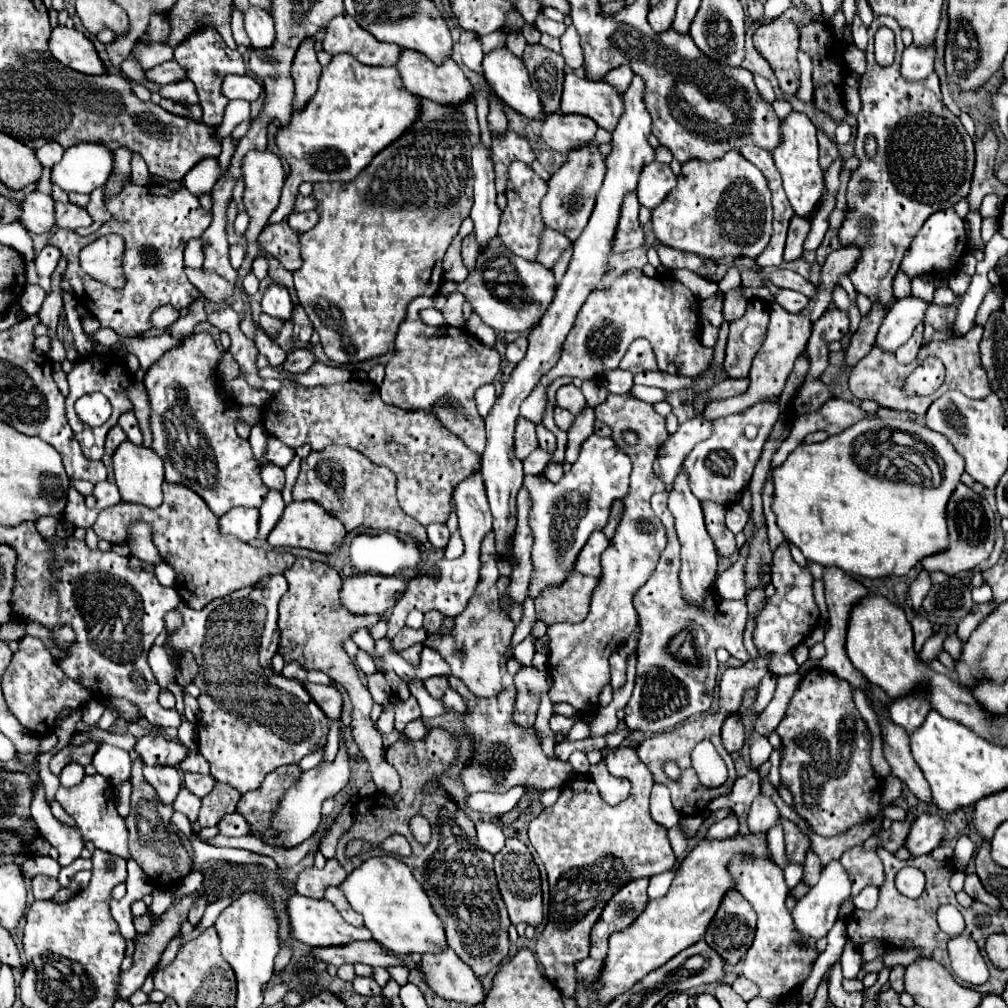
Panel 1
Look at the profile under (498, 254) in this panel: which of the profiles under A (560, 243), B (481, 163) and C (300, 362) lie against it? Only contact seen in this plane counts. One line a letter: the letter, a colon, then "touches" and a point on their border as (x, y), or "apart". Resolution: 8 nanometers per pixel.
A: touches (543, 265)
B: touches (488, 244)
C: apart

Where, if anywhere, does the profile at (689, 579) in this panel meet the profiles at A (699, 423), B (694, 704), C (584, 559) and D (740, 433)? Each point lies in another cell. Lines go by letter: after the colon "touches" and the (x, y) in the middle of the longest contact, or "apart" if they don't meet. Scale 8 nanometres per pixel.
A: touches (676, 476)
B: touches (679, 563)
C: apart
D: touches (688, 485)

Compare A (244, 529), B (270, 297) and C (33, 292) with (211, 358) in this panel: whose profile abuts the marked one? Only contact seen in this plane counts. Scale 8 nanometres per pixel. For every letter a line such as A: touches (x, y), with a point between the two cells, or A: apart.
A: touches (237, 507)
B: apart
C: apart

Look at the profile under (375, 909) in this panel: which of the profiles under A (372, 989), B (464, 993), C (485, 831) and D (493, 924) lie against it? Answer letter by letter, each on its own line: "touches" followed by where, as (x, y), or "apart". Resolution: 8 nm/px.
A: apart
B: touches (434, 953)
C: apart
D: touches (428, 899)

